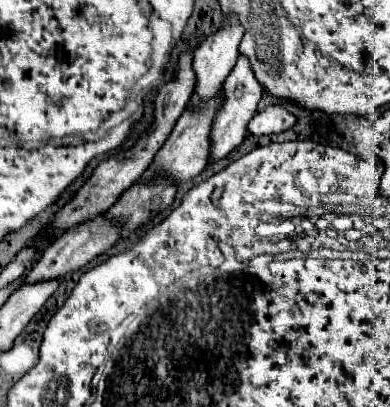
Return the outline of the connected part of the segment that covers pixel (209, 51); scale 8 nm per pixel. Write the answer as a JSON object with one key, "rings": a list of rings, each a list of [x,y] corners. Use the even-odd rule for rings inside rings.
{"rings":[[[230,16],[230,20],[226,20],[226,24],[214,36],[206,38],[194,52],[194,92],[200,102],[208,102],[210,98],[218,96],[224,80],[228,78],[228,72],[232,72],[232,64],[236,64],[240,40],[242,26]]]}

